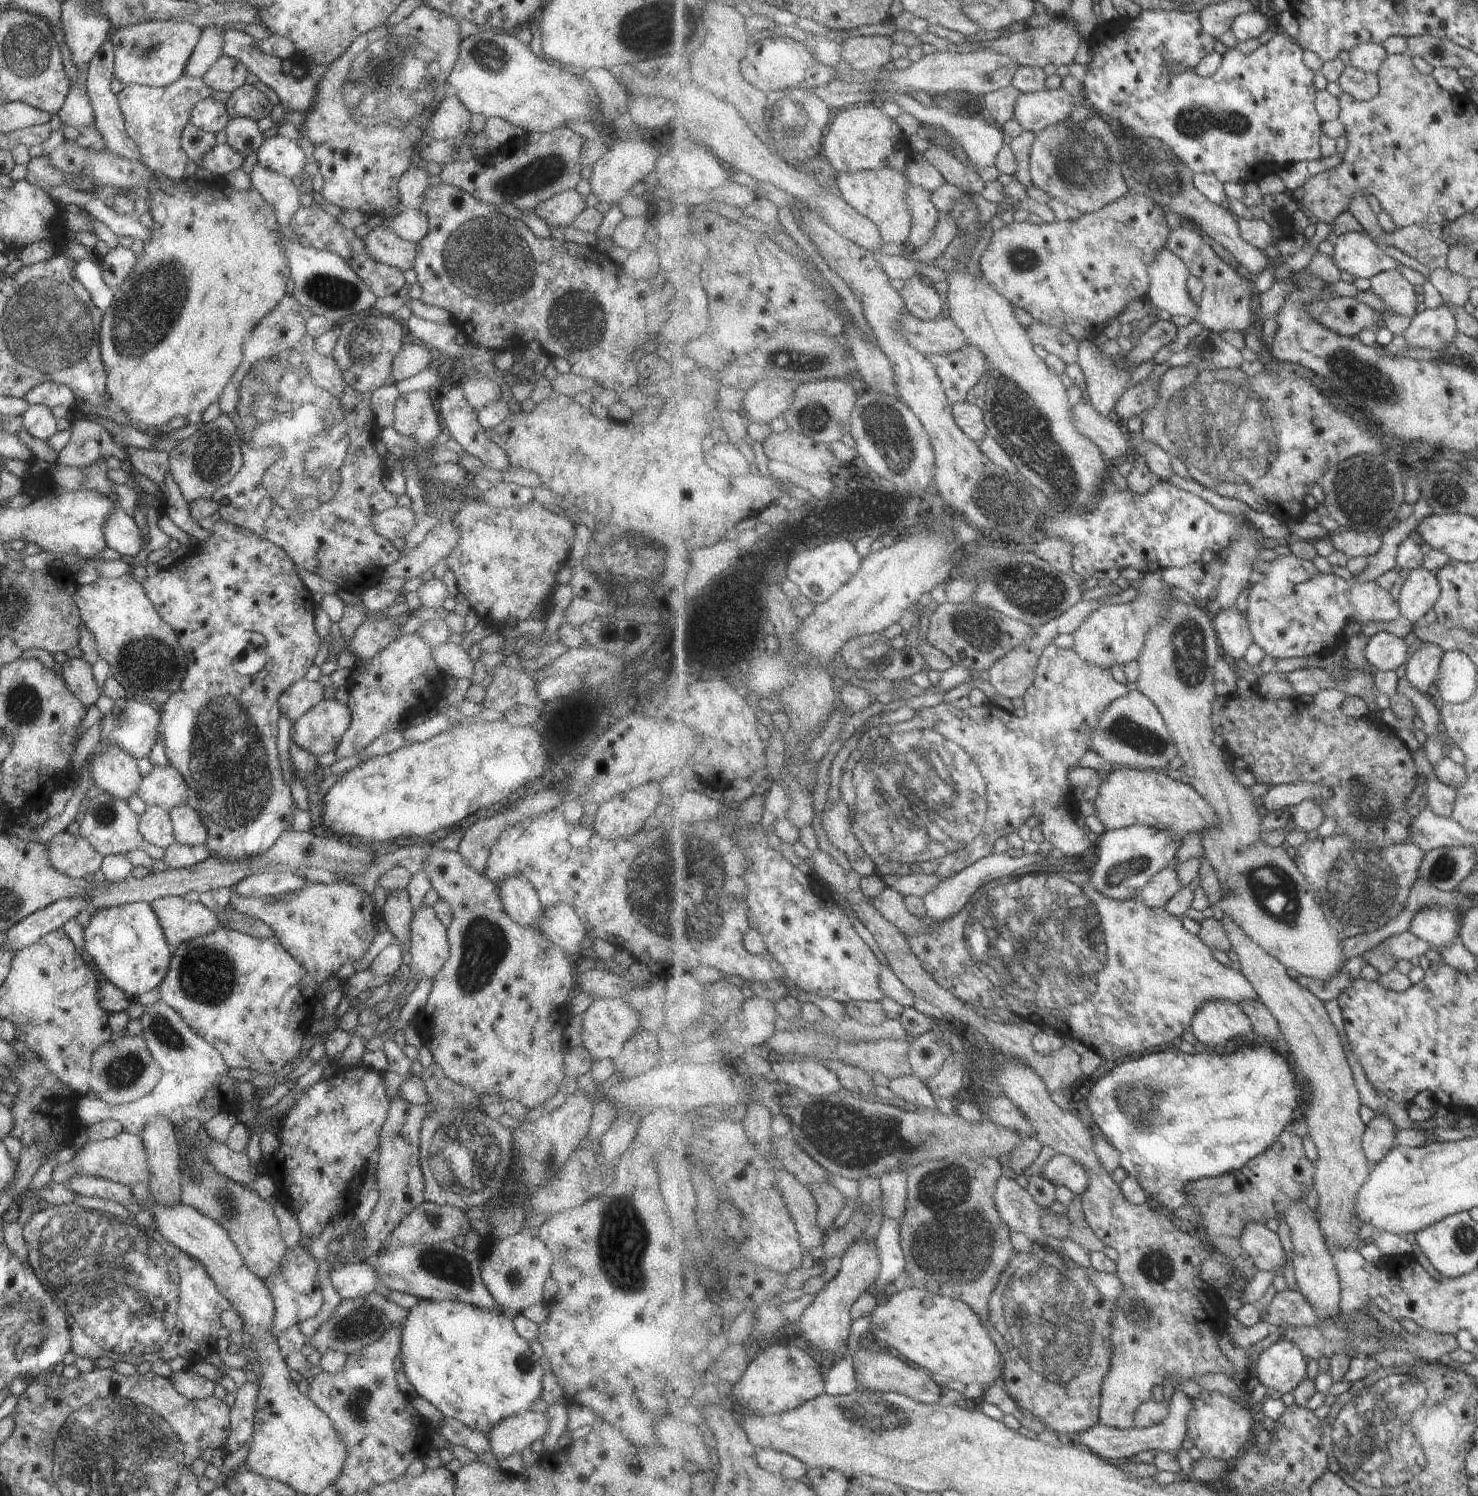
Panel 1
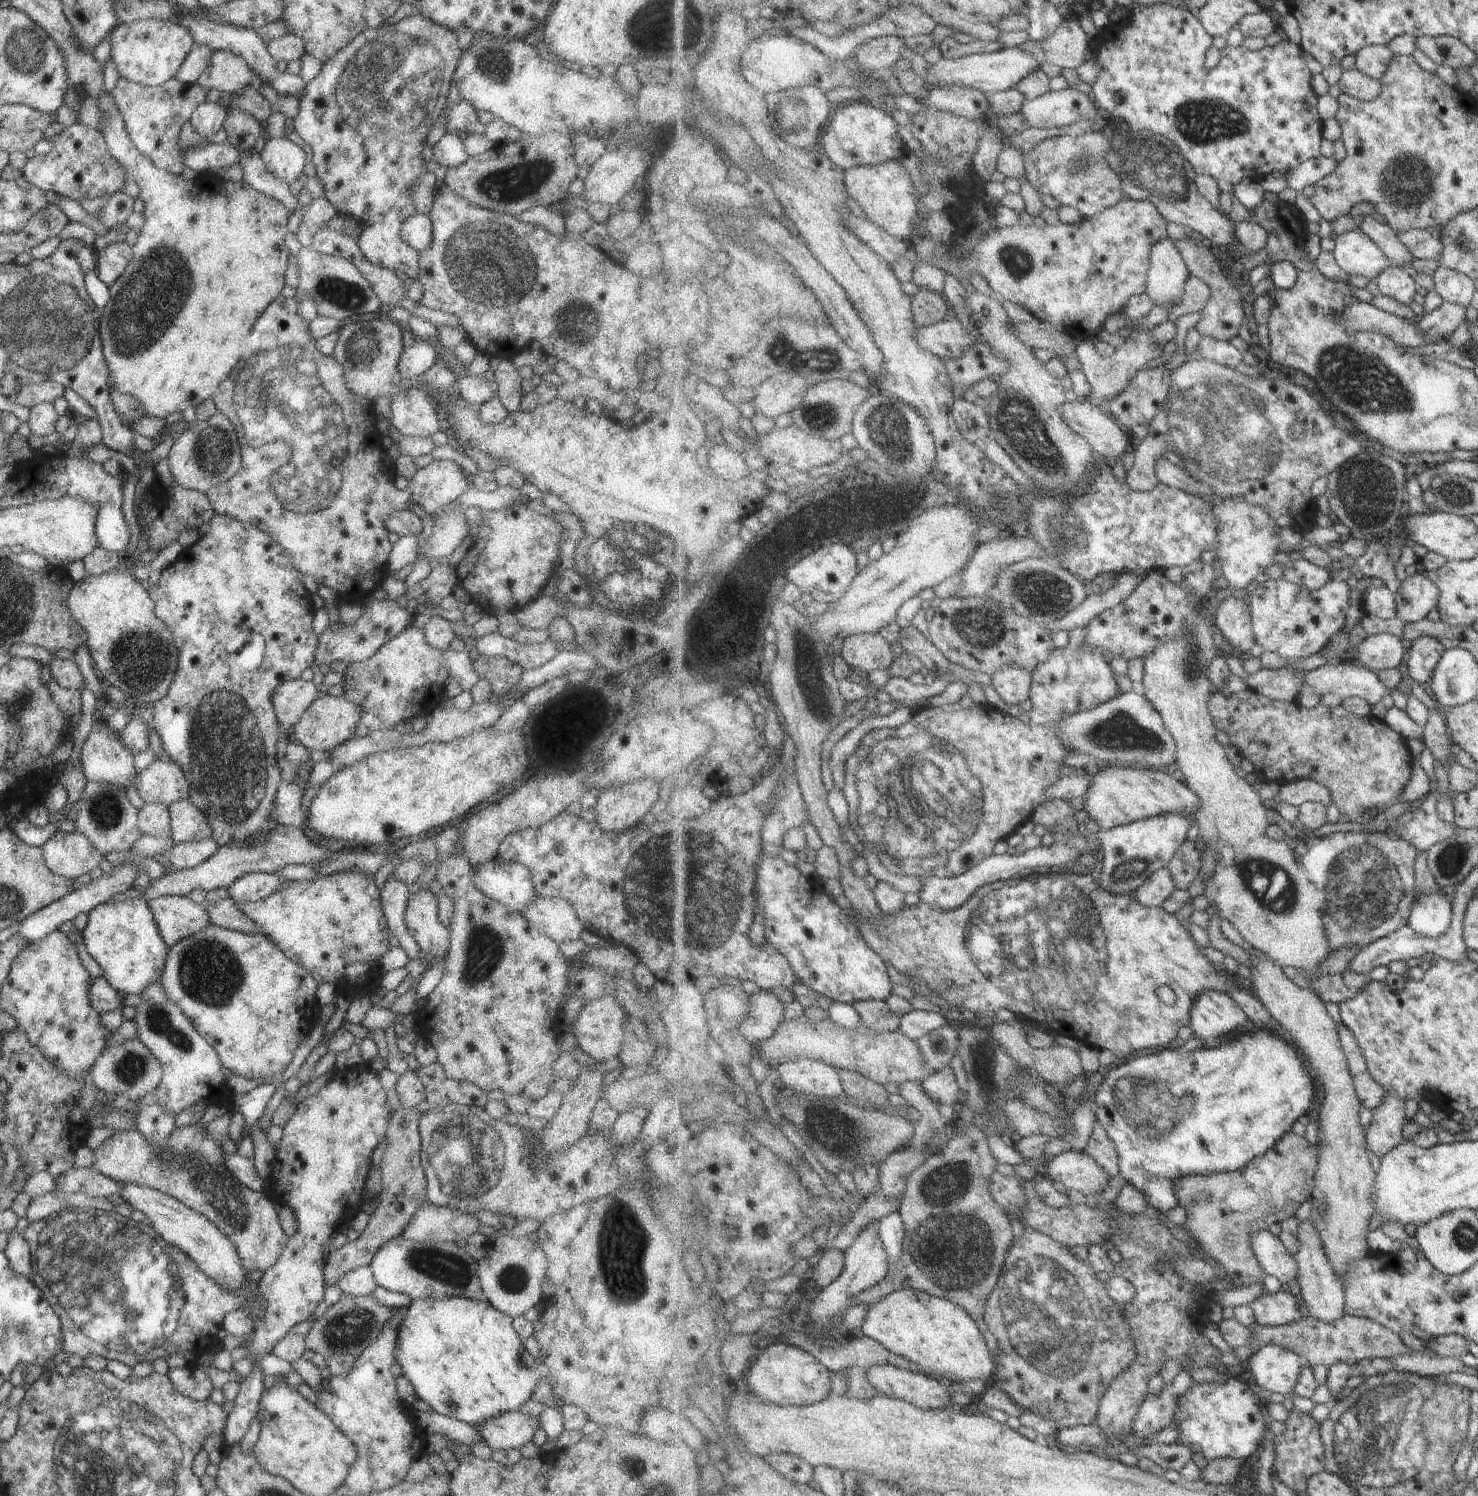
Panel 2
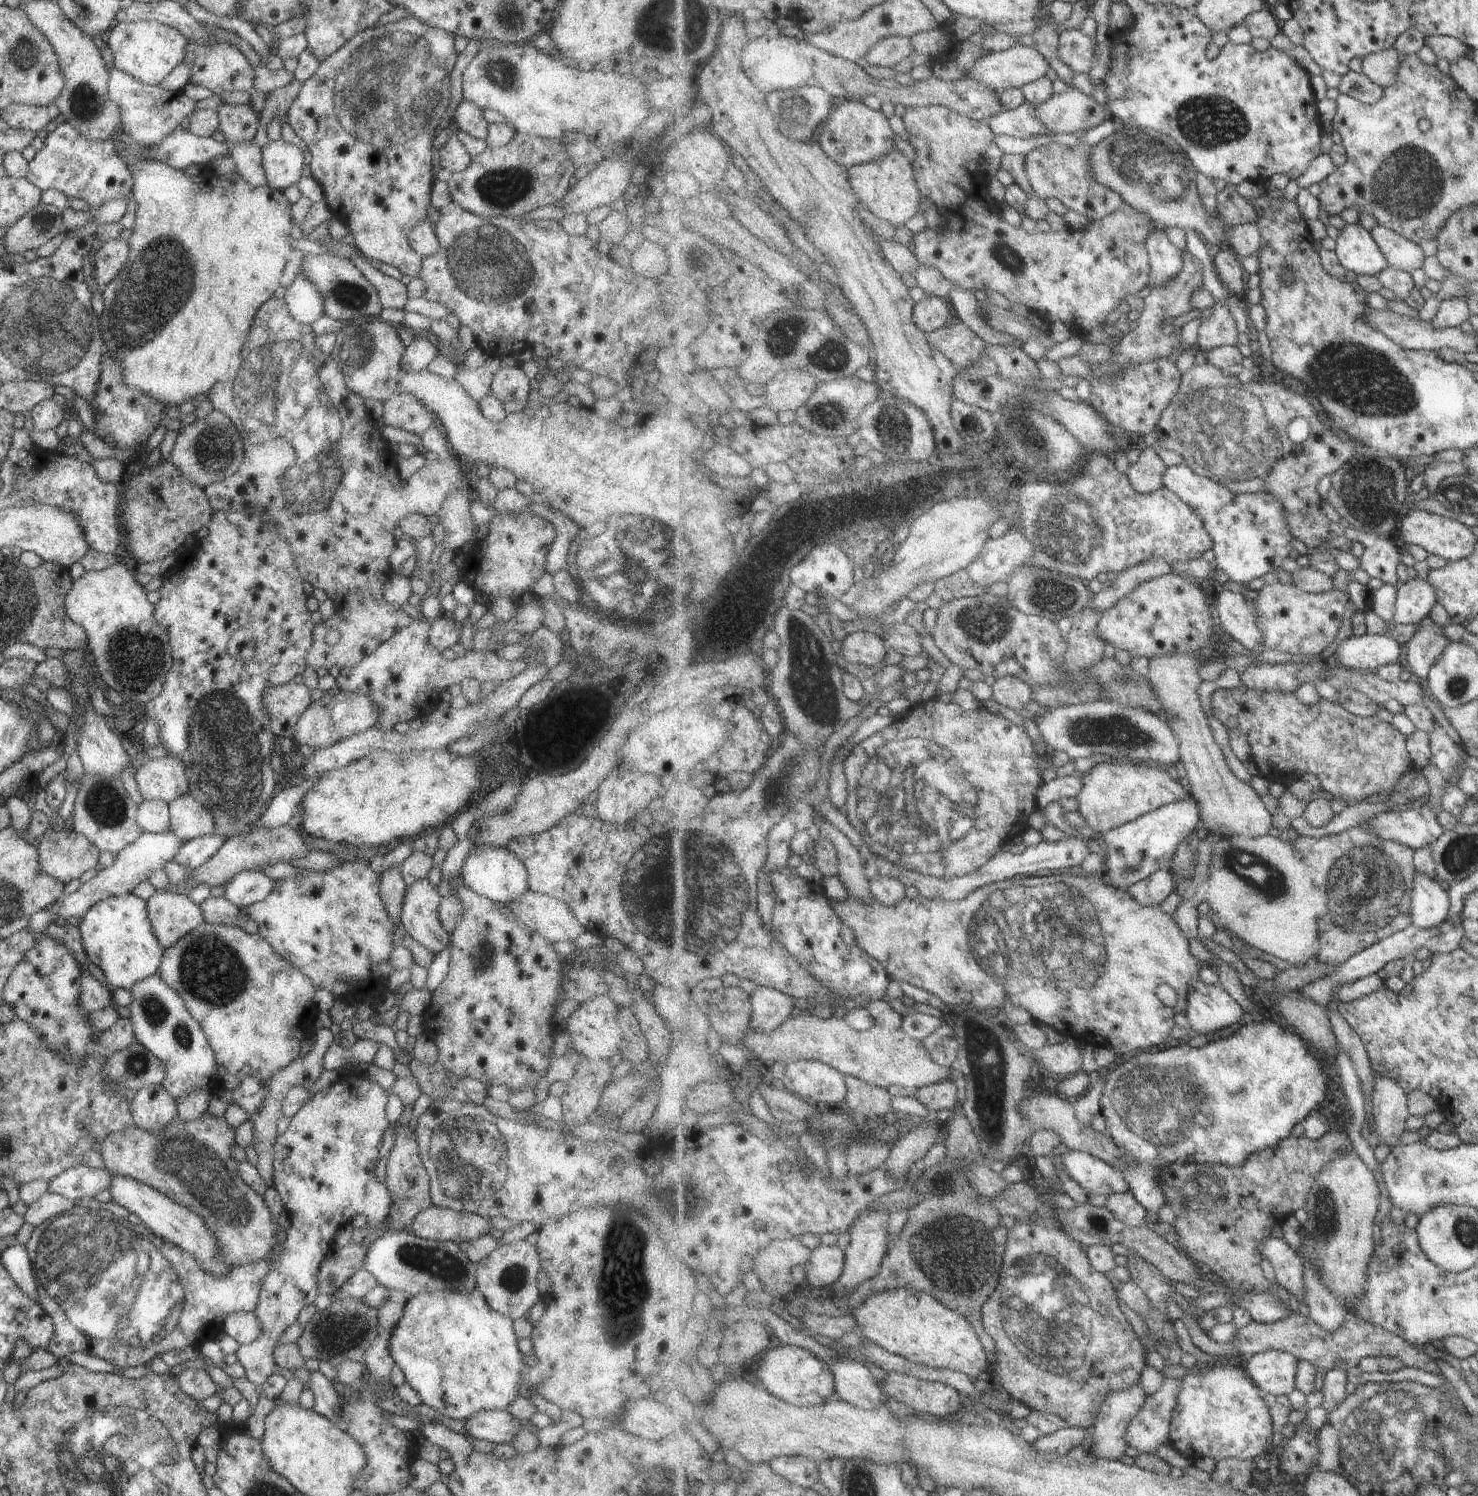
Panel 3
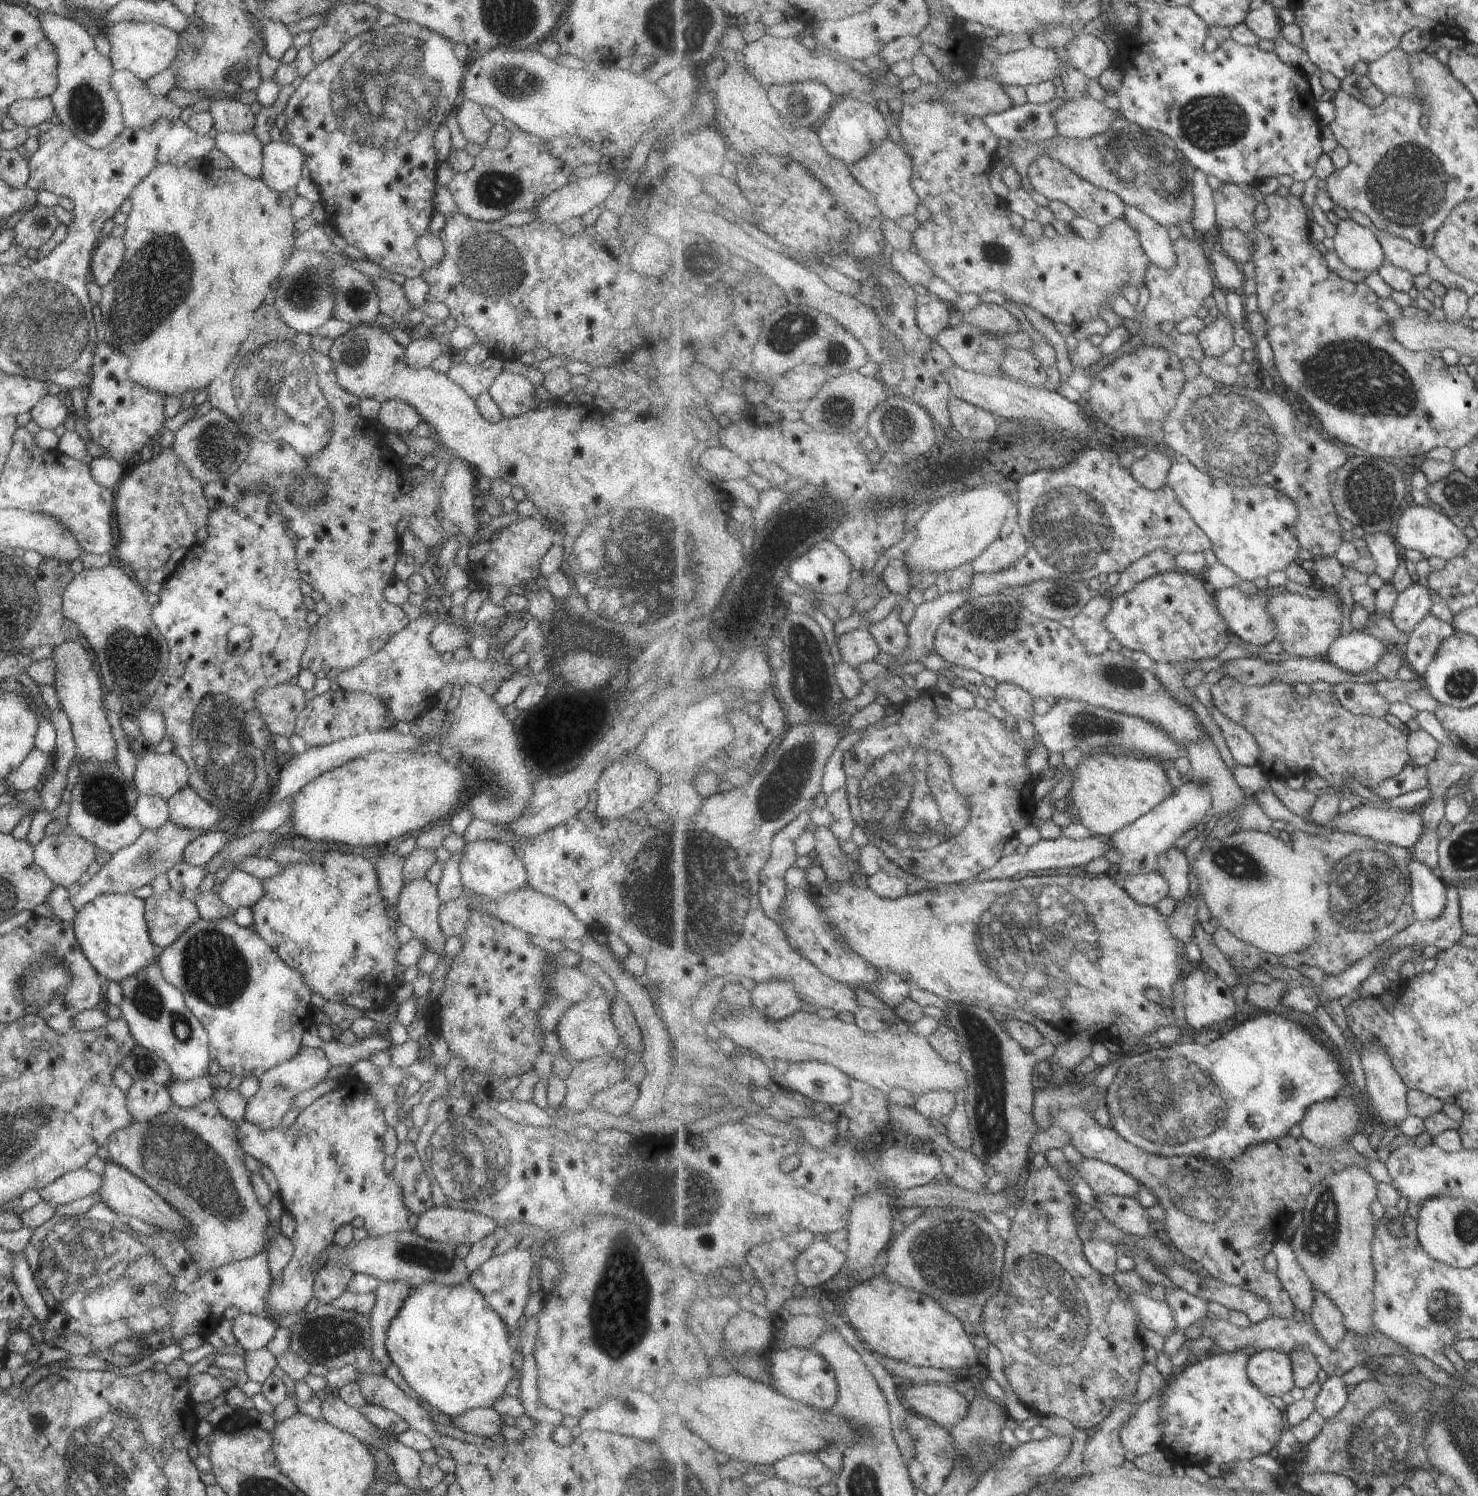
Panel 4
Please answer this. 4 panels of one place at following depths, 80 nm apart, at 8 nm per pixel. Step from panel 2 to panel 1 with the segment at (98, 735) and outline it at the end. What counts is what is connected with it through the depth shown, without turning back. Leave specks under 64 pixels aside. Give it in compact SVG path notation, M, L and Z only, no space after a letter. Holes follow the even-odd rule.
M108 745L102 752L98 751L91 756L89 762L91 779L102 790L113 794L119 799L128 799L137 792L139 782L143 774L138 769L138 764L133 756L130 756L118 745Z

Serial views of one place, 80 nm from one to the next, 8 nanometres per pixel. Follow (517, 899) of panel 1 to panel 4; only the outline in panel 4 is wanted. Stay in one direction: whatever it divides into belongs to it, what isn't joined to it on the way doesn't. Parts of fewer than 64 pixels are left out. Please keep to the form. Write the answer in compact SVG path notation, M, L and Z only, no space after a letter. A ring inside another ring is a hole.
M476 840L467 844L460 860L460 873L465 892L480 894L490 900L498 900L512 890L520 890L527 885L528 878L525 865L512 847L490 840Z

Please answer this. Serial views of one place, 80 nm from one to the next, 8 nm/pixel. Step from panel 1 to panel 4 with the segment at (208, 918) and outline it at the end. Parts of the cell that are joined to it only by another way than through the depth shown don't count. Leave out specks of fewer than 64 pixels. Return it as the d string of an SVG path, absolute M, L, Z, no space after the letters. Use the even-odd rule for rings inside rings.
M172 890L163 894L152 894L145 901L145 920L149 936L160 951L174 943L199 918L192 899Z

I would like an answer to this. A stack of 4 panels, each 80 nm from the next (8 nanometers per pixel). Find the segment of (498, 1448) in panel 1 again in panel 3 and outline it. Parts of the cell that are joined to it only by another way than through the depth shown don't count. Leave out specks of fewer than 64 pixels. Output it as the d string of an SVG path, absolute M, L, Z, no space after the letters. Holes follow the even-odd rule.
M504 1409L475 1412L475 1415L469 1416L465 1423L471 1436L489 1440L494 1444L510 1443L516 1432L524 1428L524 1422Z

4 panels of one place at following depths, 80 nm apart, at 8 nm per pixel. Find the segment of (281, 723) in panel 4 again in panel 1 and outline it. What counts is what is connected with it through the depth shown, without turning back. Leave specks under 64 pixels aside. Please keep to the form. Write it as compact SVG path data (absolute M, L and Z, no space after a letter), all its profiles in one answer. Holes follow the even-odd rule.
M298 679L278 695L281 714L287 715L290 722L294 722L324 699L325 690L318 681Z

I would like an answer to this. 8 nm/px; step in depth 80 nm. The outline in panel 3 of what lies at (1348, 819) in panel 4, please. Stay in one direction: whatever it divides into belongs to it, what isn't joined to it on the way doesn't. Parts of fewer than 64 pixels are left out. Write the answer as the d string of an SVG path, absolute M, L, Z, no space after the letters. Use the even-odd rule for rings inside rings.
M1420 809L1391 810L1380 813L1368 822L1362 822L1360 826L1366 823L1366 831L1369 833L1418 850L1434 844L1446 833L1438 815L1434 810L1433 812L1432 818L1428 818L1426 822L1426 816Z

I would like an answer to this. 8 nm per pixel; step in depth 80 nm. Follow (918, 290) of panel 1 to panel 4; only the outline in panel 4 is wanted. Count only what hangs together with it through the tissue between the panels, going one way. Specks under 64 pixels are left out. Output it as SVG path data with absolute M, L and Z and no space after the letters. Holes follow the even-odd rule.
M933 297L932 300L923 306L918 306L917 320L918 325L932 339L938 338L946 328L950 327L951 304L939 297Z

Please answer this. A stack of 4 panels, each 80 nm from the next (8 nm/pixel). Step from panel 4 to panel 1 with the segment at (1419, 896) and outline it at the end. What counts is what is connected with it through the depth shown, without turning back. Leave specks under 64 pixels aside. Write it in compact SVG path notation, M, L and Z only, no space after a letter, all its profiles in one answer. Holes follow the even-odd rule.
M1434 905L1418 911L1412 930L1440 950L1461 936L1462 924L1457 915L1444 905Z

